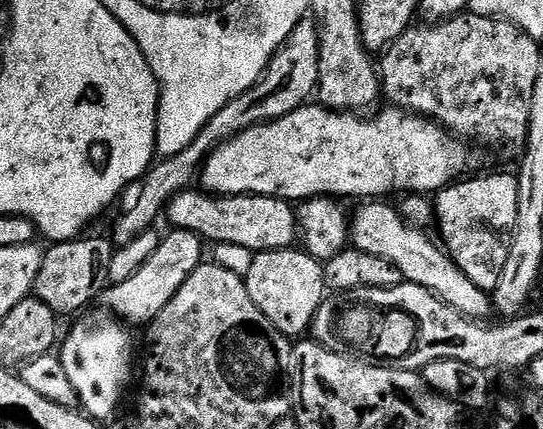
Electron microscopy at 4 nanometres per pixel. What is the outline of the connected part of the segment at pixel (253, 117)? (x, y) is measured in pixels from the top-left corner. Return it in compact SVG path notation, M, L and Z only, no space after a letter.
M304 19L288 35L288 39L274 52L274 57L268 63L262 78L256 82L244 95L232 99L218 114L209 121L192 139L184 151L171 157L161 158L150 166L140 179L136 179L124 190L117 202L118 214L114 217L115 246L132 243L141 233L155 228L154 220L163 216L164 210L170 204L170 198L193 186L202 171L206 156L218 145L223 145L228 139L240 135L253 125L266 125L269 121L280 119L301 105L307 104L315 96L320 79L320 35L318 26L313 20Z

